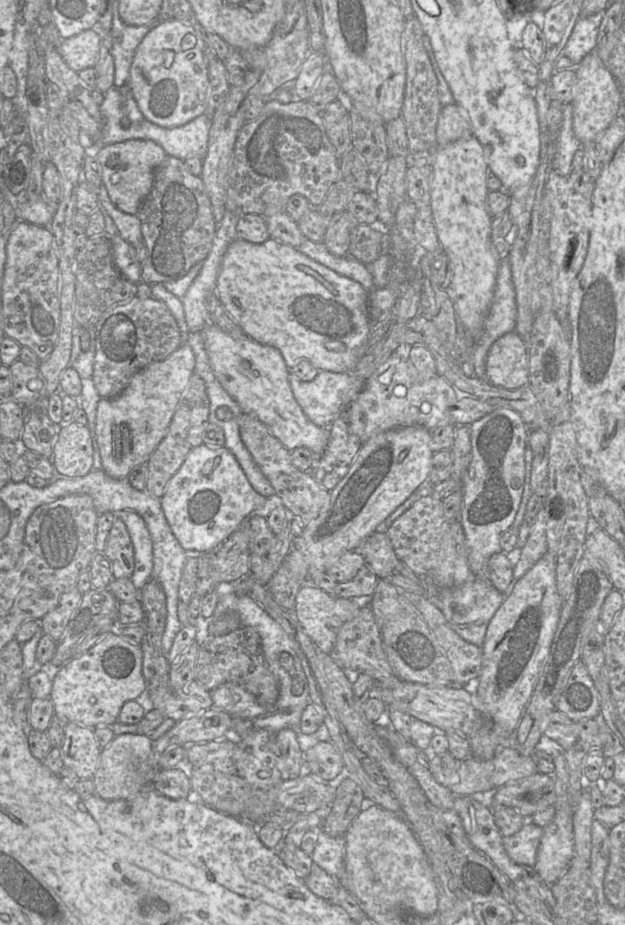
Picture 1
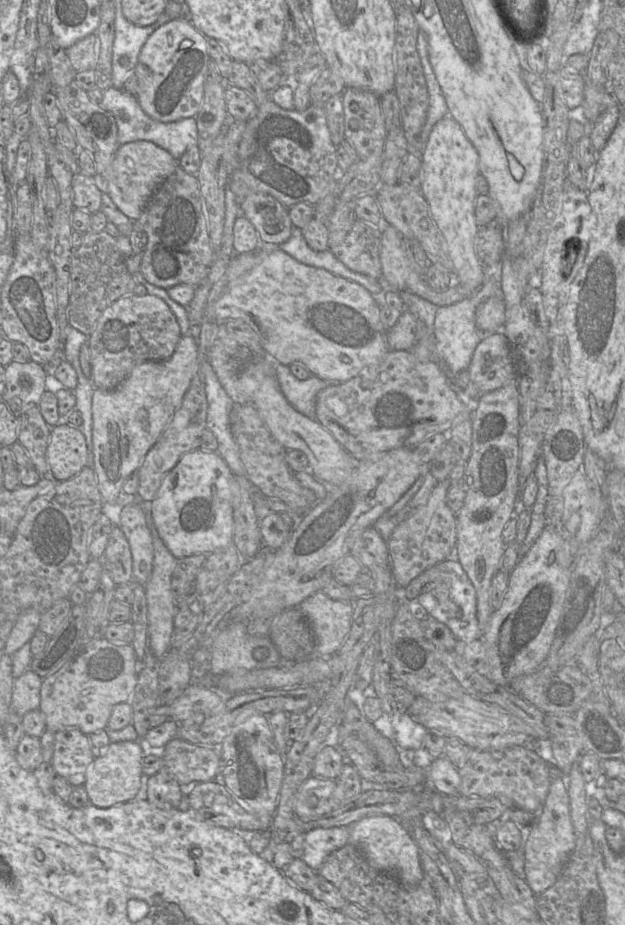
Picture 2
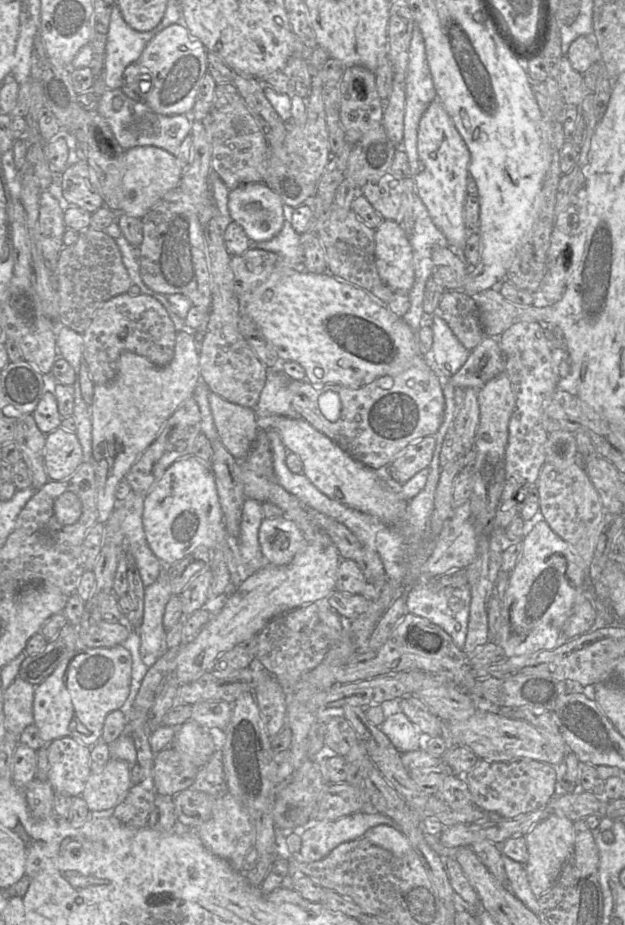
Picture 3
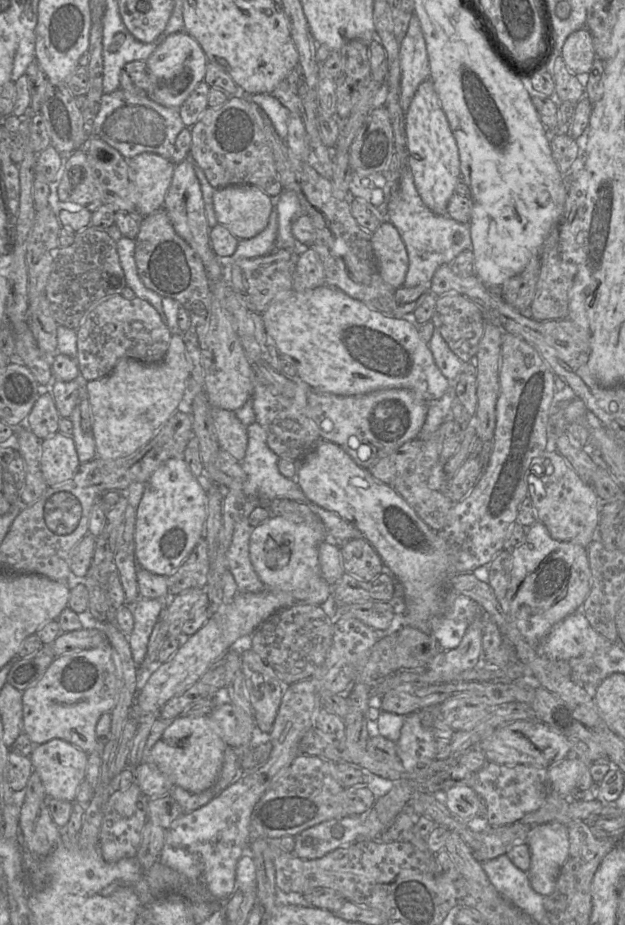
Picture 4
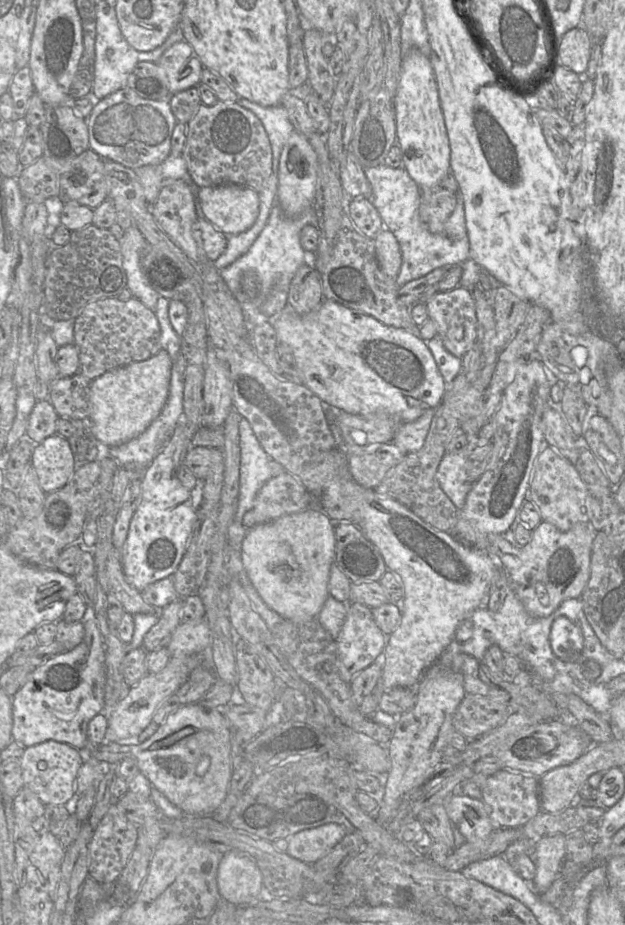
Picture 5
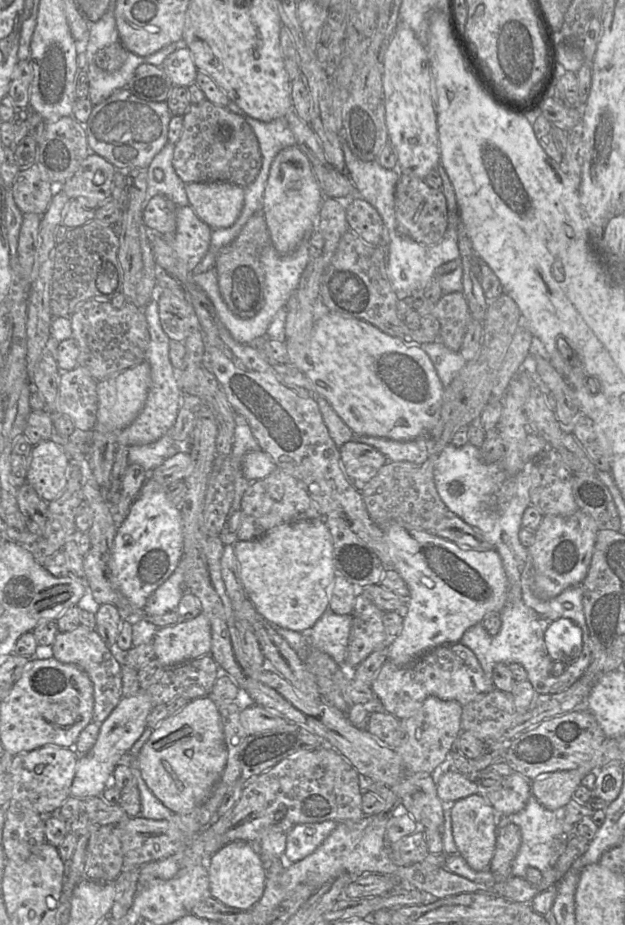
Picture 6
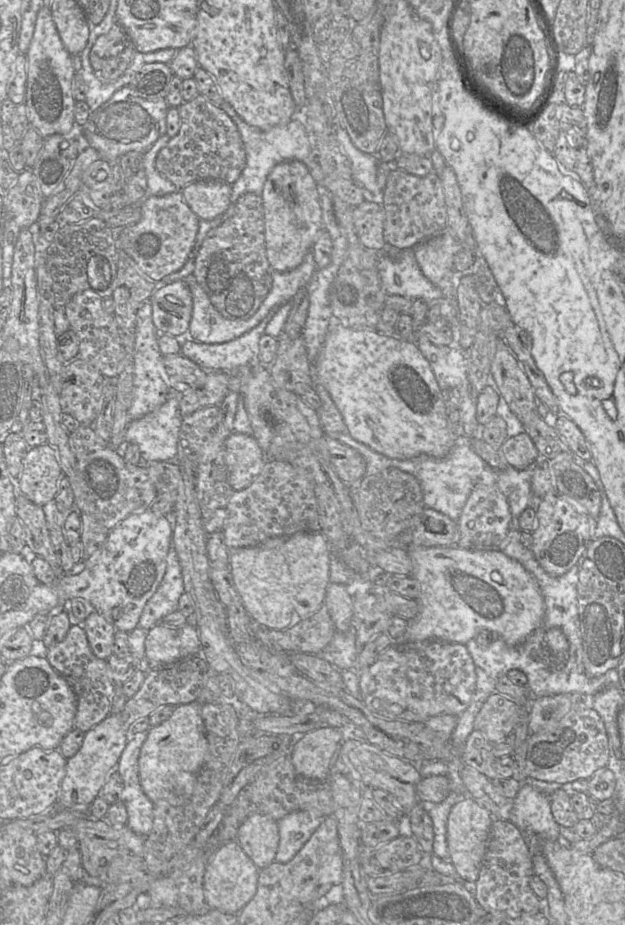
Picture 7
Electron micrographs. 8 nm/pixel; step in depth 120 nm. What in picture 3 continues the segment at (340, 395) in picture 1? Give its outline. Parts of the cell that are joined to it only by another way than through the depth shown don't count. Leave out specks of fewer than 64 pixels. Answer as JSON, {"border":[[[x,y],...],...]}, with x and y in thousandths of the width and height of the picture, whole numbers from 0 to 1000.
{"border":[[[448,397],[427,398],[427,409],[406,439],[411,452],[434,449],[477,451],[464,434],[461,415],[466,410]]]}

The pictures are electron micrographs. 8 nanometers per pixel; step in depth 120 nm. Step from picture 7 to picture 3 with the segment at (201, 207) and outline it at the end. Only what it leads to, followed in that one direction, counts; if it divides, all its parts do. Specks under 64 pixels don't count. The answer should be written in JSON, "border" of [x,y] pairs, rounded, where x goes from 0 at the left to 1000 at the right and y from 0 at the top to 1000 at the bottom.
{"border":[[[397,198],[368,205],[365,227],[403,263],[430,261],[456,240],[448,212],[422,198]]]}

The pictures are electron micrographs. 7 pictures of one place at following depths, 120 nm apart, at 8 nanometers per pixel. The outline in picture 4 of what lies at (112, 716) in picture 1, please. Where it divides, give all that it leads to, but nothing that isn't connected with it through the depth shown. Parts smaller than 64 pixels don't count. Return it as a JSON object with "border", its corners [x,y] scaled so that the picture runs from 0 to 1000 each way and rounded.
{"border":[[[173,694],[160,698],[88,710],[67,733],[51,743],[35,748],[37,792],[58,804],[70,804],[83,799],[110,802],[139,815],[160,810],[152,787],[160,774],[176,770],[189,755],[189,734],[181,715],[181,704]]]}

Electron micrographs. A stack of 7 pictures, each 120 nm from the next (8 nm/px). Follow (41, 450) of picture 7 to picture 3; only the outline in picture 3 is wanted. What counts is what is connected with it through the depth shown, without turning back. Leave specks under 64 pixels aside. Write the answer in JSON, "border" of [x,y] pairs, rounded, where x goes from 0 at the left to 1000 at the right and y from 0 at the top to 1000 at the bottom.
{"border":[[[99,461],[74,469],[70,498],[78,519],[112,516],[133,499],[131,483],[122,469]]]}

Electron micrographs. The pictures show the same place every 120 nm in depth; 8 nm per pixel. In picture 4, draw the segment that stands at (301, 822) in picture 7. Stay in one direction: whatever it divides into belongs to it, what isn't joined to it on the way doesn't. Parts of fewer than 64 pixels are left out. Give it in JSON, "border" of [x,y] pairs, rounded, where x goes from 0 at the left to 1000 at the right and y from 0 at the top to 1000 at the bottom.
{"border":[[[552,882],[510,890],[472,904],[469,922],[483,929],[510,929],[571,910],[581,892],[582,882]]]}

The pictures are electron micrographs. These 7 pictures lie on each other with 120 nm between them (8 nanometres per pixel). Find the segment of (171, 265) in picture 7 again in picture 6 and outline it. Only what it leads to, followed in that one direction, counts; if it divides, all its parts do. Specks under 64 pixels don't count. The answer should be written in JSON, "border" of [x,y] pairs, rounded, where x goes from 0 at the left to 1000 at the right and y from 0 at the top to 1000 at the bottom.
{"border":[[[304,222],[283,224],[282,250],[272,264],[302,294],[309,294],[331,275],[339,249],[318,237]]]}

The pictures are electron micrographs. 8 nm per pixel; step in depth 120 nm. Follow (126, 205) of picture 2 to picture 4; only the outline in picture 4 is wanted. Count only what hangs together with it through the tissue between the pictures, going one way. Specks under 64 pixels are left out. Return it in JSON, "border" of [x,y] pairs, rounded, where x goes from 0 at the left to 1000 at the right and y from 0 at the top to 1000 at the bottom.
{"border":[[[242,164],[203,173],[208,192],[222,205],[219,229],[232,235],[261,225],[282,177]]]}

